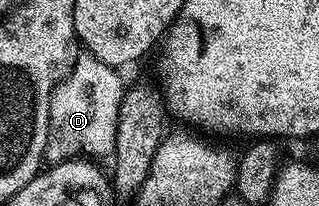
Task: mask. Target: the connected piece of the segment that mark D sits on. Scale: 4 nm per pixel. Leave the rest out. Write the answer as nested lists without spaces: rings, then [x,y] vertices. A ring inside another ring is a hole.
[[[93,60],[92,65],[77,64],[75,70],[68,74],[63,81],[56,82],[52,88],[52,98],[50,99],[50,111],[48,112],[48,142],[44,148],[44,161],[56,153],[56,157],[47,163],[49,166],[57,165],[69,160],[79,149],[85,149],[85,154],[93,158],[111,158],[115,151],[115,140],[118,134],[119,107],[123,101],[126,90],[126,82],[119,77],[117,70],[113,66],[106,65],[98,60]]]

